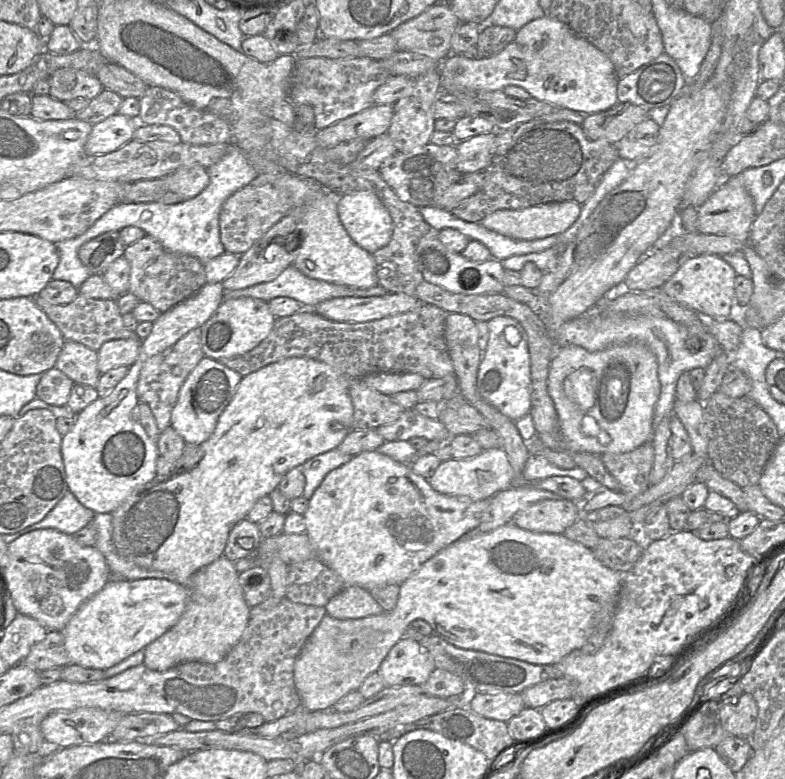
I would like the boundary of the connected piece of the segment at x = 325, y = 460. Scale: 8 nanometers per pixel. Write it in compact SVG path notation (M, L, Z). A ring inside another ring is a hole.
M334 448L312 457L300 465L299 469L305 477L303 497L309 501L326 475L332 470L349 462L352 458L353 456L342 453L338 448Z

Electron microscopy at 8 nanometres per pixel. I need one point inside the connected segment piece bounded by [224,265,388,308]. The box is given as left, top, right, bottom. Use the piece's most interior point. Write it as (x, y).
(292, 283)

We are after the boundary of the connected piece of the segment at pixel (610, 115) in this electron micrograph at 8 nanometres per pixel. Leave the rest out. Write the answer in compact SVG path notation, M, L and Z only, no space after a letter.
M617 103L609 110L587 115L581 127L590 140L603 140L616 145L647 118L648 112L644 108L629 103Z

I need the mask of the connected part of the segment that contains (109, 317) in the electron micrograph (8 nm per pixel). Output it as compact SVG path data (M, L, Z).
M82 294L67 305L53 305L39 295L34 297L36 304L55 323L65 340L77 342L98 351L107 341L117 339L137 339L134 331L128 330L123 323L117 299L93 299Z

